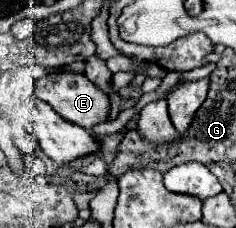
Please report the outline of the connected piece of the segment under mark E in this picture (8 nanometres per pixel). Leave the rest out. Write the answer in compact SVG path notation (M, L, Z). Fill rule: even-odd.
M54 72L44 78L36 80L36 96L44 102L48 102L56 114L60 114L64 120L82 126L90 130L98 122L108 122L108 112L110 112L110 100L108 96L94 84L88 82L86 74L78 72Z

